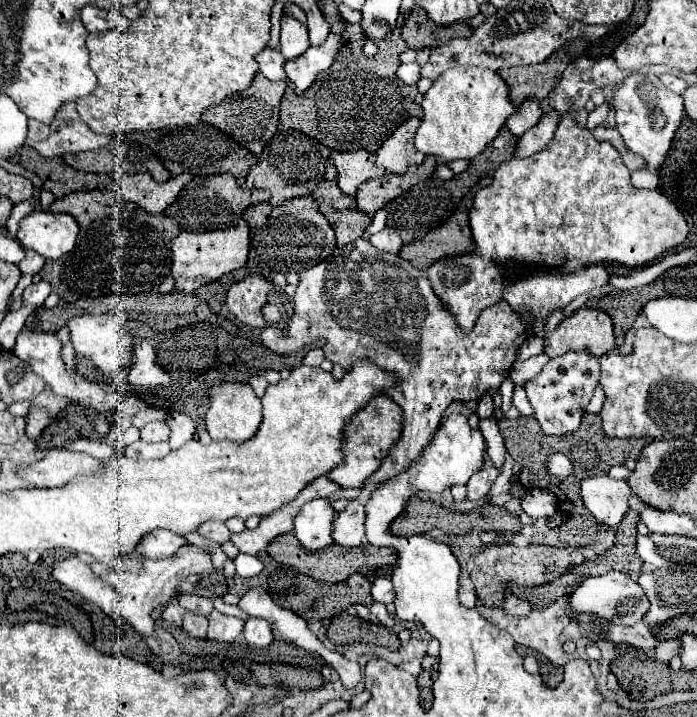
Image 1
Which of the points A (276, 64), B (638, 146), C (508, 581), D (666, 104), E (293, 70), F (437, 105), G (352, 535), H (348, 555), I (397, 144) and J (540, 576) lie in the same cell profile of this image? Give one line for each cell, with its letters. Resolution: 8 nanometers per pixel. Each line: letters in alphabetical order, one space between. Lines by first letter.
A
B D
C J
E
F
G
H
I

